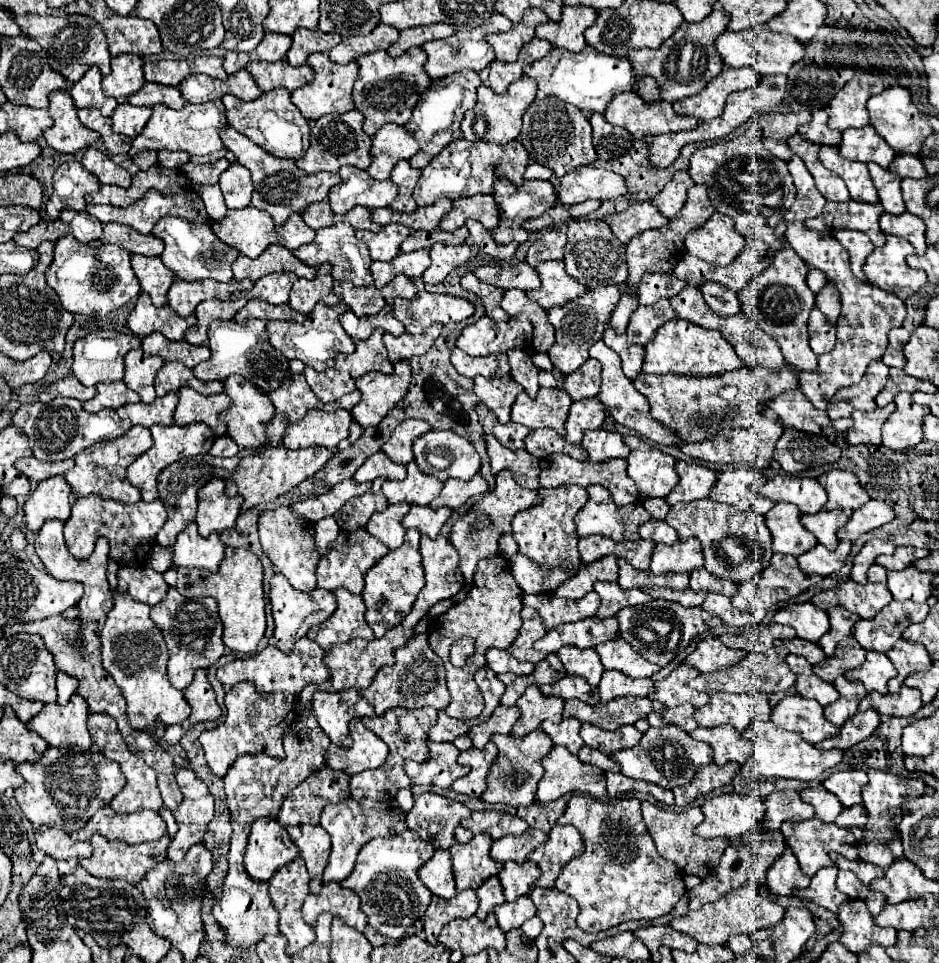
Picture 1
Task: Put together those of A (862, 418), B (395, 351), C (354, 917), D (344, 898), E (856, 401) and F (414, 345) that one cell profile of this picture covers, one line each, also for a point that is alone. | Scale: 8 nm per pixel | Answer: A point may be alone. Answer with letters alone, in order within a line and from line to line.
A
B F
C D
E

